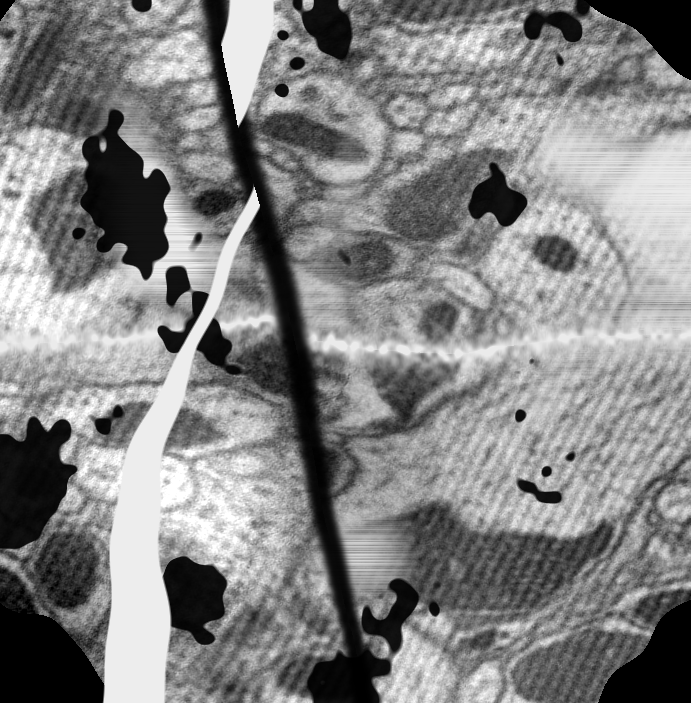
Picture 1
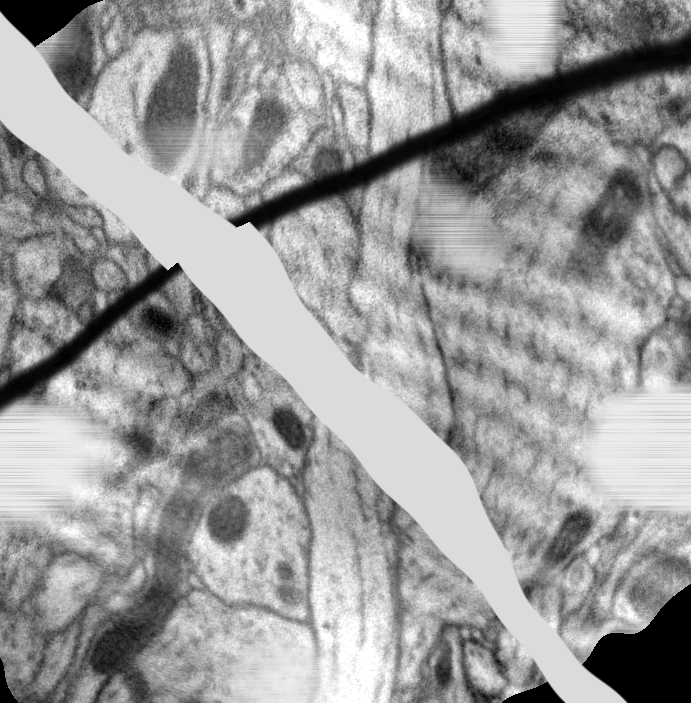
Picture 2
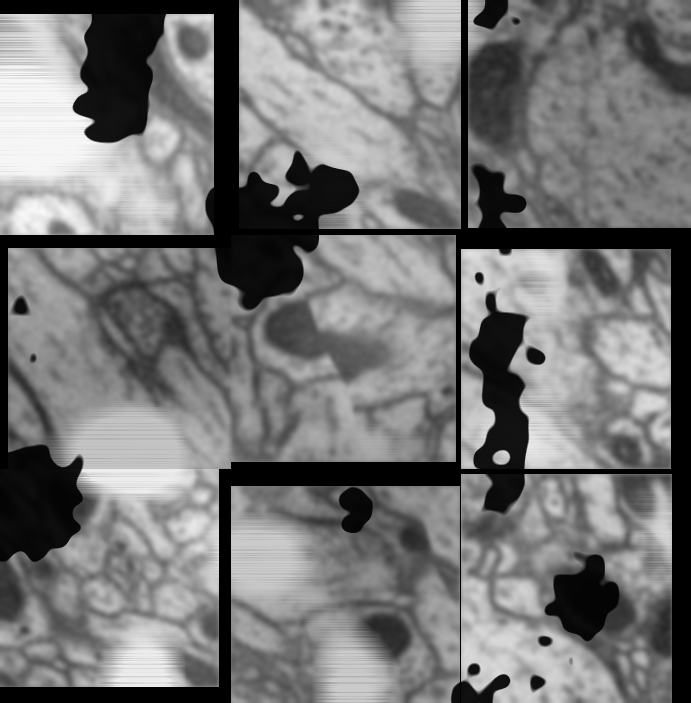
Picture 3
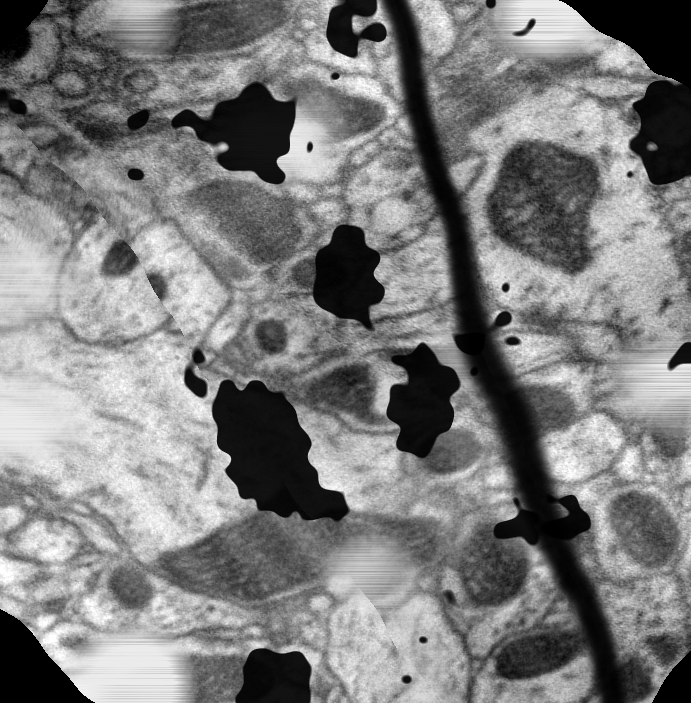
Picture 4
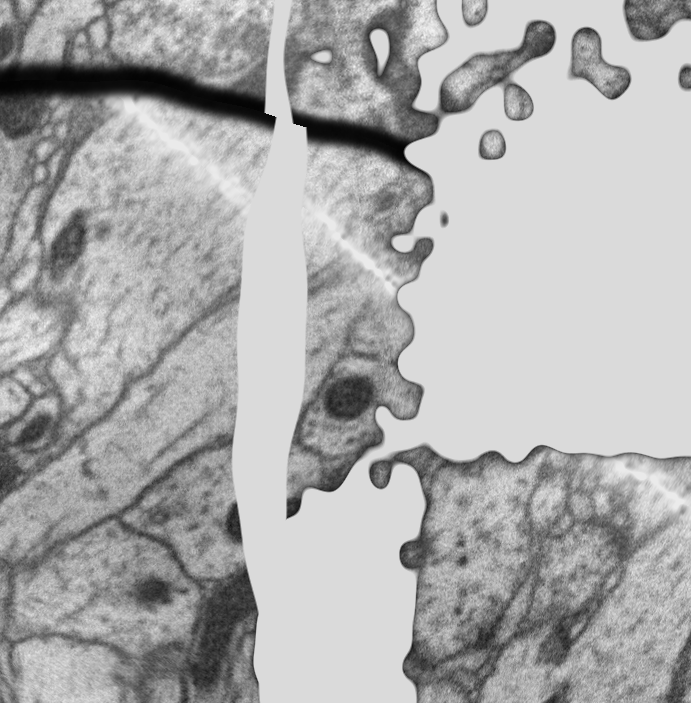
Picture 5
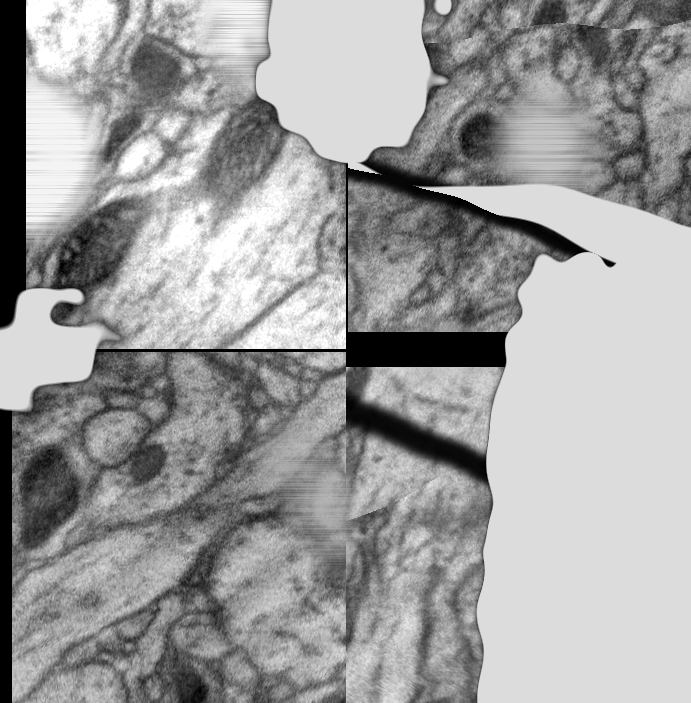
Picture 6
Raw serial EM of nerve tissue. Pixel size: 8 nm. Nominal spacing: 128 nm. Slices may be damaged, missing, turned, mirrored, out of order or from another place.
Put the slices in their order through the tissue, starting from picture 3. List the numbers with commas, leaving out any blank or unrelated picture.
3, 5, 2, 6, 1, 4

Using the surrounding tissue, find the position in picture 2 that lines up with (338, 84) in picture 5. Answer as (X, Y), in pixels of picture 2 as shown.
(597, 143)

